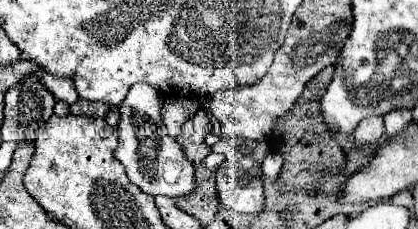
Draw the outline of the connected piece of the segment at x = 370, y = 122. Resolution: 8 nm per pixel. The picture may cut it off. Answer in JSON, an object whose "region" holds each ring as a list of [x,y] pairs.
{"region":[[[367,116],[365,120],[361,120],[361,124],[355,128],[353,136],[355,136],[355,146],[361,148],[365,144],[369,146],[377,146],[377,142],[383,136],[383,116]]]}

